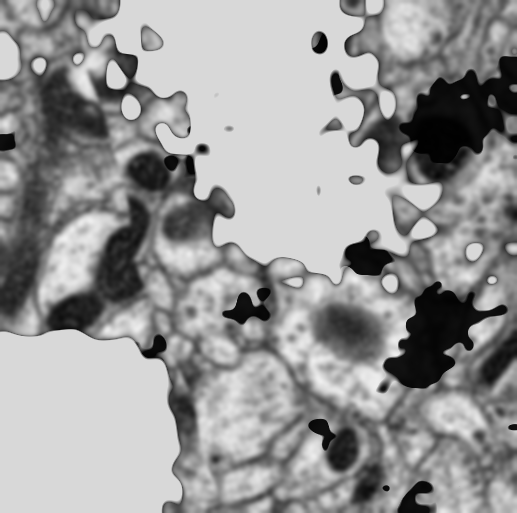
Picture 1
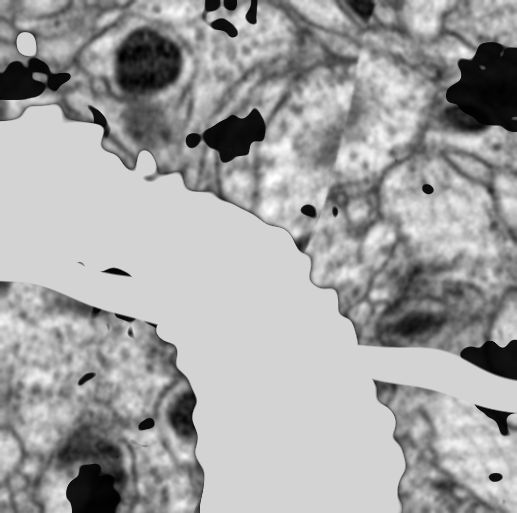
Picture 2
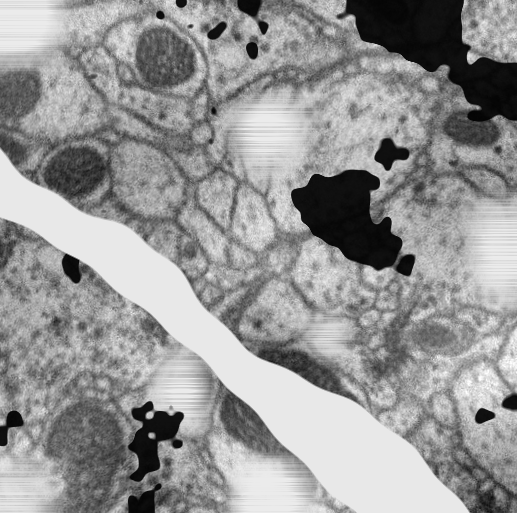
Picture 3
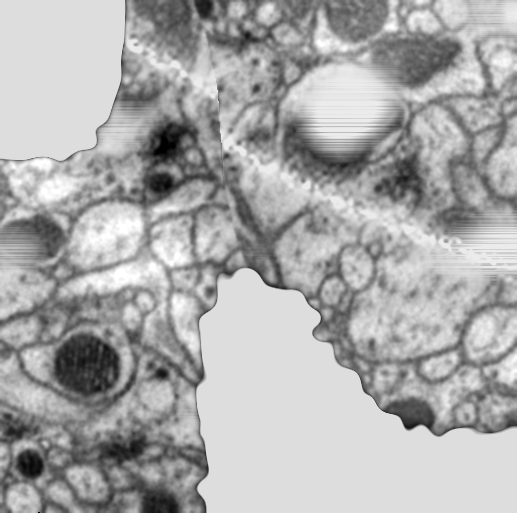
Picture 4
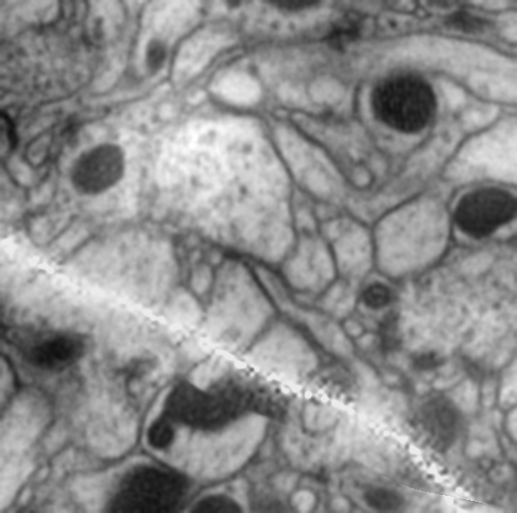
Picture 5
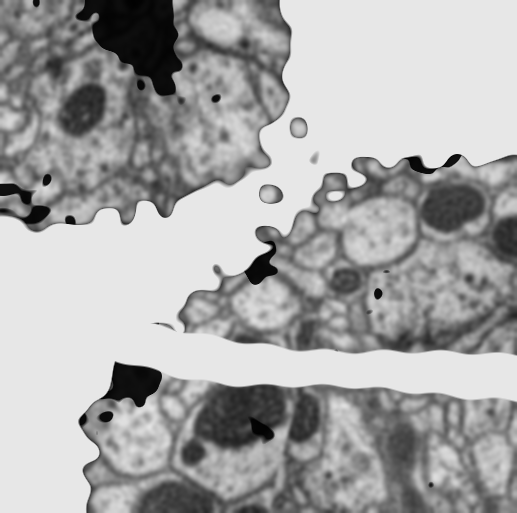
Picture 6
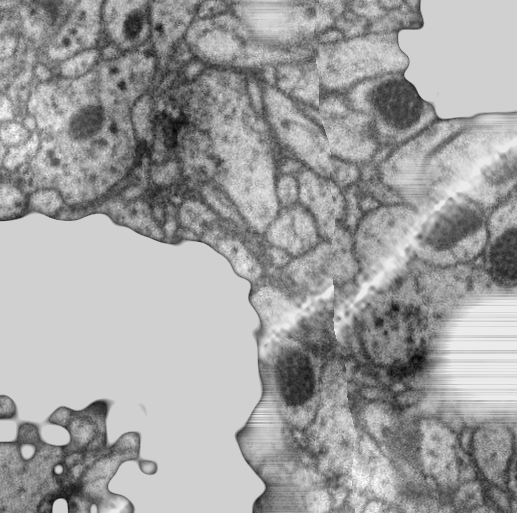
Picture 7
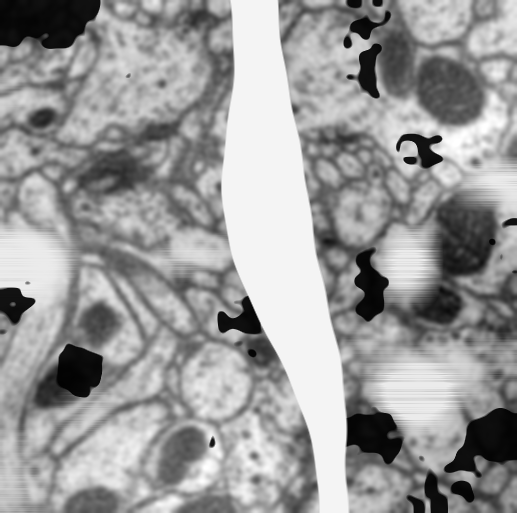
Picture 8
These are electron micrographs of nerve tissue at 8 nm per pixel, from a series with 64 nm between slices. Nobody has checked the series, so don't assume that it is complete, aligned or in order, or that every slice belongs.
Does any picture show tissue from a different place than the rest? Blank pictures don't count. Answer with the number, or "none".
none

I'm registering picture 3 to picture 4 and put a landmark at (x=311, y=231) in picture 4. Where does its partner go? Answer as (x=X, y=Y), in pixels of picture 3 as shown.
(x=321, y=296)

